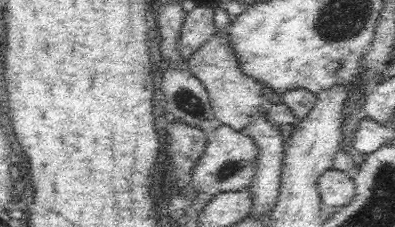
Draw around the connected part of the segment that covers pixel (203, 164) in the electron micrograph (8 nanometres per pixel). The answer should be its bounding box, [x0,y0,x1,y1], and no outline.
[192,124,258,207]

